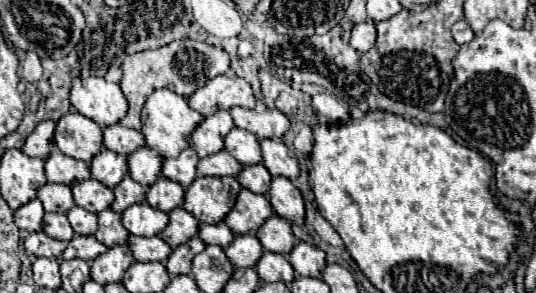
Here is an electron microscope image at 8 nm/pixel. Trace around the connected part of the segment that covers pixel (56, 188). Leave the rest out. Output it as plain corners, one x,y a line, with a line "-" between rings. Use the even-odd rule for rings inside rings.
45,184
37,190
37,198
43,202
45,212
61,212
65,214
69,208
75,206
71,188
65,184

